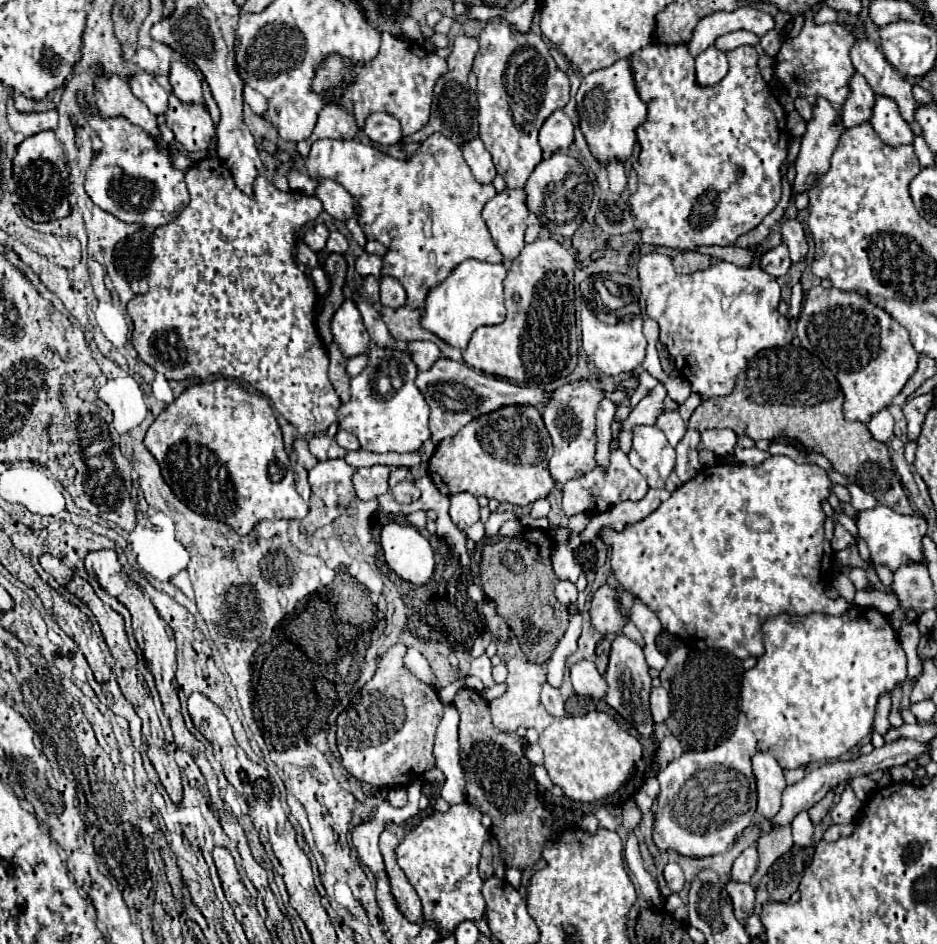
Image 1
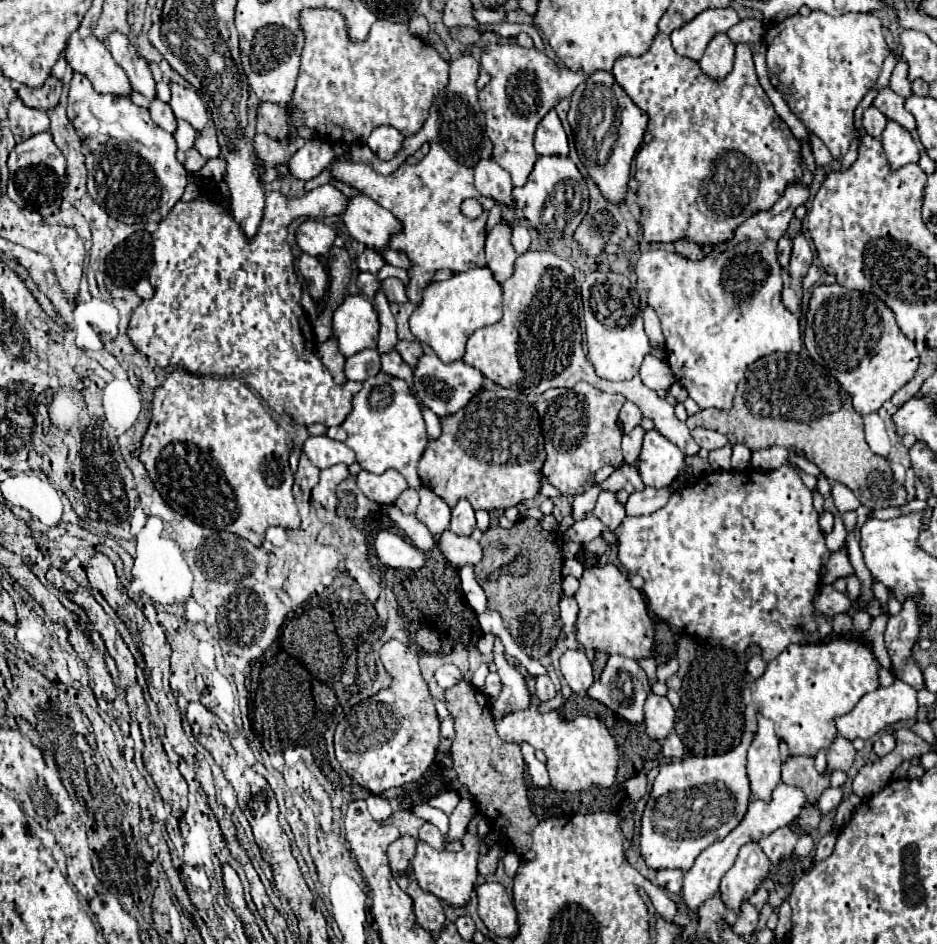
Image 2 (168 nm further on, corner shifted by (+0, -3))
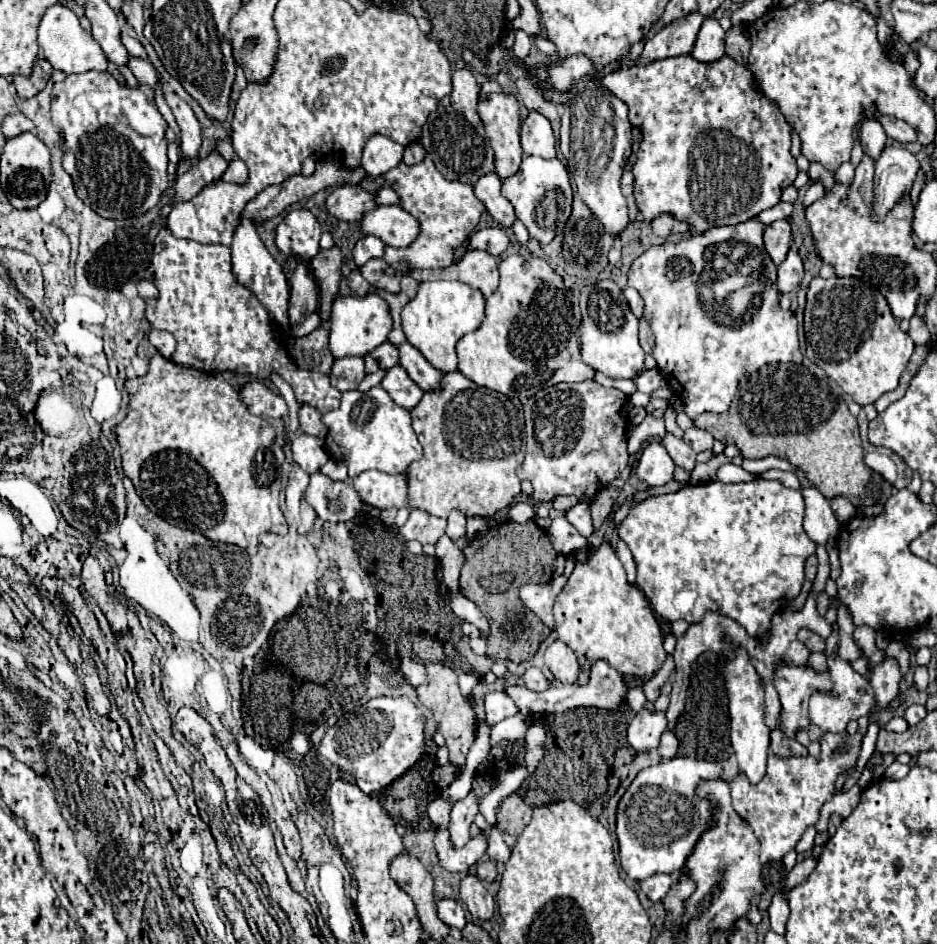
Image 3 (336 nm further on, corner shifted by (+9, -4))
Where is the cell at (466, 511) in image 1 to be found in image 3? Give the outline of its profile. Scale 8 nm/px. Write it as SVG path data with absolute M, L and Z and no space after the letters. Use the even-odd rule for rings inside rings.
M451 511L449 515L449 525L447 525L447 535L455 541L465 535L465 515L461 511Z

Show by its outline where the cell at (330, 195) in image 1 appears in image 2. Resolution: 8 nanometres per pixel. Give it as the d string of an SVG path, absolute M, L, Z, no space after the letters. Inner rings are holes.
M364 194L348 196L346 208L340 216L350 236L366 246L384 248L388 244L388 238L400 232L400 222Z

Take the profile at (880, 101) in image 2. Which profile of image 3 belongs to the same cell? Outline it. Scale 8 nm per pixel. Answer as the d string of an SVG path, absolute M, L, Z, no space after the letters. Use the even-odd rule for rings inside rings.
M881 117L879 123L883 125L885 133L887 133L891 139L899 141L899 143L915 143L915 141L917 141L915 129L913 129L911 125L907 125L905 121L899 121L899 119L895 119L895 117Z

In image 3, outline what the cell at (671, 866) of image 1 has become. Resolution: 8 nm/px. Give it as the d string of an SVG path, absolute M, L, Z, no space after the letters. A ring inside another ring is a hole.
M653 875L649 879L639 881L639 887L651 901L661 901L667 895L667 891L671 889L673 879L675 879L673 875Z

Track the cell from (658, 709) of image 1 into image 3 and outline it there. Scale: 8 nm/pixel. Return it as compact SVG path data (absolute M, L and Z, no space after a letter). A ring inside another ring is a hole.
M647 709L639 711L627 729L627 741L637 753L647 753L659 745L659 739L667 727L665 713L649 713Z

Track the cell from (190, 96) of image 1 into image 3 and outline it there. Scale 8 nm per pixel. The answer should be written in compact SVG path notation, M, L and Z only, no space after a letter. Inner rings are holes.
M167 93L165 97L181 129L181 159L195 159L201 149L201 125L193 109L177 93Z

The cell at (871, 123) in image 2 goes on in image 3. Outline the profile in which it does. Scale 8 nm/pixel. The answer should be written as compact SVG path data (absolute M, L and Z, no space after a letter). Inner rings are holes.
M865 121L863 127L861 127L861 147L863 147L863 153L869 155L873 161L877 161L877 157L881 155L883 147L887 143L887 135L881 127L879 121Z

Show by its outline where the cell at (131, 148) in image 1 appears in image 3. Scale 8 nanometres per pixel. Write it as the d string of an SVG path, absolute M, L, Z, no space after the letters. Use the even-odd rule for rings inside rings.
M87 71L69 75L65 81L55 83L51 91L51 121L57 123L63 135L63 169L71 175L77 197L87 203L95 213L107 219L139 217L159 205L169 187L167 177L167 123L161 117L153 89L137 83L137 87L121 85L107 71Z

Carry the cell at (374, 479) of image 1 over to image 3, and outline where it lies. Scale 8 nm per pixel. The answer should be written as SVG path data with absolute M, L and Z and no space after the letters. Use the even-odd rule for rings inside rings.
M365 471L353 479L353 487L361 501L377 509L401 509L407 505L407 479L405 475L387 475L383 471Z

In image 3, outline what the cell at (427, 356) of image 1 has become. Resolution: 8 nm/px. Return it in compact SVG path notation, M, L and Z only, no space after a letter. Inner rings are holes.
M385 341L385 343L379 345L379 347L375 347L369 355L371 355L371 357L379 363L379 367L383 367L383 369L387 369L387 367L395 367L395 365L399 363L397 347L395 347L393 343L389 343L389 341Z

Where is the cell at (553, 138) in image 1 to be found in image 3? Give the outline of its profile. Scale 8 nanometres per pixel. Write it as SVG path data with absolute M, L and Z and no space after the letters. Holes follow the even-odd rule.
M529 111L529 115L521 123L521 147L527 155L539 155L543 159L553 159L555 149L555 137L551 131L549 121L537 113Z

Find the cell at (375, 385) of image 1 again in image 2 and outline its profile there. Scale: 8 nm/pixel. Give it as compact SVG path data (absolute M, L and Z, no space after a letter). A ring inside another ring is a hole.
M378 372L376 376L364 380L360 392L352 396L352 412L346 416L342 428L348 434L346 446L354 450L356 462L364 470L382 474L394 468L408 480L408 486L420 490L422 482L416 466L426 450L428 438L420 402L402 378L392 378L390 374Z

